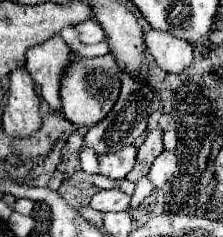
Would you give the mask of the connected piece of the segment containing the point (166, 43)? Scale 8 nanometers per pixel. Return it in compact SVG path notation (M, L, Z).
M151 29L149 33L145 33L145 43L155 63L167 73L181 73L193 59L193 45L189 45L189 41L173 37L171 33Z

